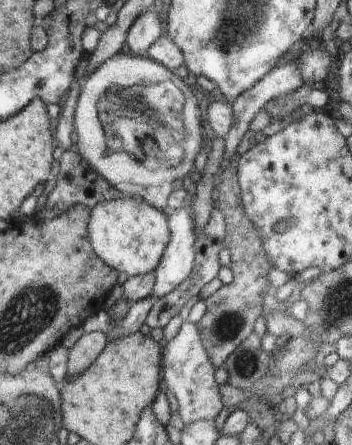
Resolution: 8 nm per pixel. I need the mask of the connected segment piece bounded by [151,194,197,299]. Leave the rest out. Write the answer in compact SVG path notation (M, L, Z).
M194 194L188 196L185 206L171 210L169 230L172 240L169 242L160 265L153 271L155 282L151 296L154 299L163 298L182 285L193 273L195 266L194 220L191 212Z

